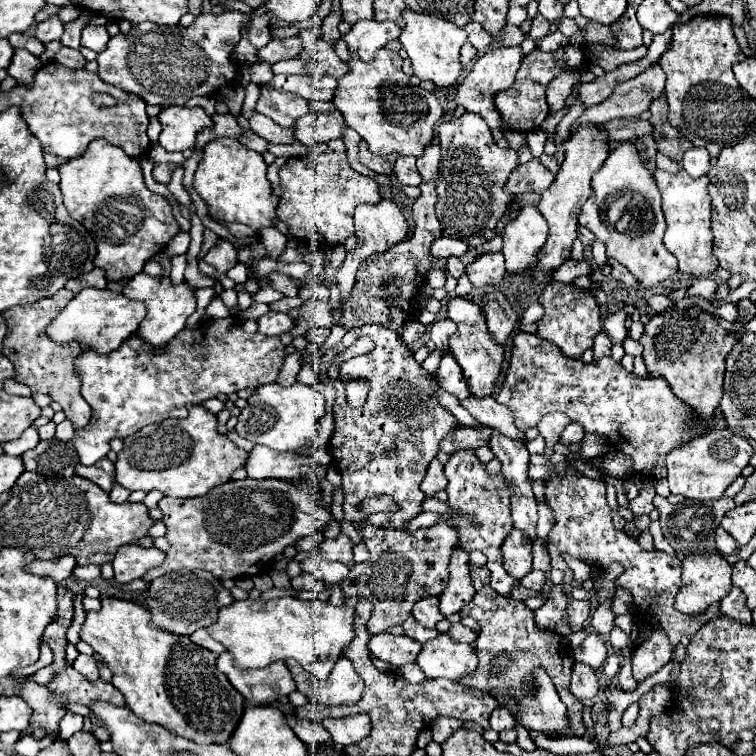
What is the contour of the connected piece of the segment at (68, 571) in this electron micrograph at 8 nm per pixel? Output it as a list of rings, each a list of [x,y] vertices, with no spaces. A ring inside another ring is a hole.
[[[64,555],[60,559],[52,559],[52,561],[40,561],[34,559],[30,565],[26,565],[26,571],[32,575],[40,575],[40,577],[50,577],[56,583],[64,581],[66,577],[72,575],[72,569],[76,567],[76,561],[72,555]]]

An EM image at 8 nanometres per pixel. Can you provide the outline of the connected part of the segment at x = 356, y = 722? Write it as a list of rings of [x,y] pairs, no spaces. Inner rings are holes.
[[[350,715],[350,717],[342,717],[342,719],[326,717],[320,725],[330,733],[334,743],[344,745],[344,747],[360,741],[372,729],[370,719],[366,715]]]

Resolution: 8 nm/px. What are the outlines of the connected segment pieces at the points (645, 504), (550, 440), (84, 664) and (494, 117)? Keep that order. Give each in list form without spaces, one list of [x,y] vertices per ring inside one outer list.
[[[642,489],[640,495],[628,503],[628,509],[634,513],[634,517],[640,517],[644,513],[650,513],[654,507],[652,507],[652,499],[654,499],[654,491],[652,489]]]
[[[548,413],[548,415],[540,421],[540,425],[538,425],[540,435],[546,439],[546,447],[553,448],[569,424],[570,418],[568,415],[564,415],[564,413]]]
[[[78,655],[76,661],[72,663],[76,671],[80,671],[84,677],[88,677],[90,681],[96,681],[100,675],[98,675],[98,665],[96,665],[96,659],[90,657],[90,655]]]
[[[498,47],[498,49],[492,49],[490,53],[484,53],[472,67],[472,71],[468,73],[468,77],[458,85],[458,91],[454,95],[454,101],[456,105],[464,107],[466,111],[472,111],[472,113],[480,113],[480,117],[488,123],[490,129],[498,127],[498,129],[506,129],[506,123],[502,121],[496,105],[494,105],[494,97],[512,87],[514,85],[514,75],[520,67],[520,61],[522,61],[522,53],[520,53],[520,47]]]

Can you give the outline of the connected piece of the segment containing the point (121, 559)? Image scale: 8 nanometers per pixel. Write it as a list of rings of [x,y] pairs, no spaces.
[[[124,545],[116,551],[112,561],[114,565],[114,579],[120,583],[130,583],[140,579],[148,569],[158,567],[164,561],[164,553],[150,547],[144,549],[140,545]]]

